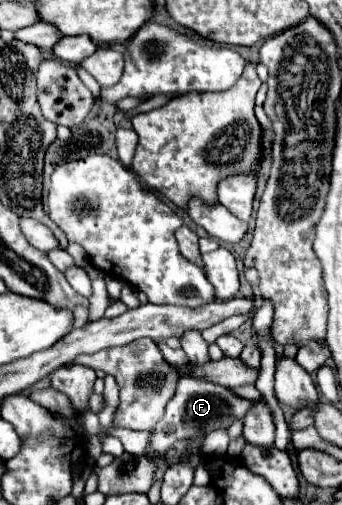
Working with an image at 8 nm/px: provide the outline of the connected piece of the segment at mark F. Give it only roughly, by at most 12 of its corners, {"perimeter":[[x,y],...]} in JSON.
{"perimeter":[[181,376],[149,436],[157,456],[177,440],[229,428],[251,402]]}

